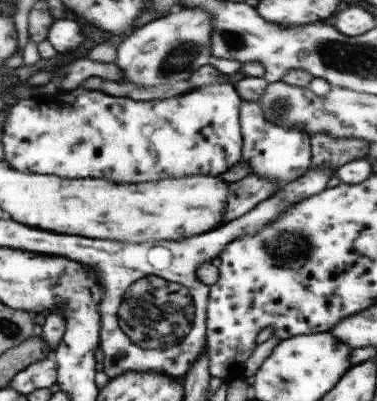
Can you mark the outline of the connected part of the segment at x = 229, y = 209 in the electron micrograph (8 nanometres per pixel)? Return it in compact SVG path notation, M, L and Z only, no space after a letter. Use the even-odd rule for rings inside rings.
M248 175L229 186L227 207L225 207L225 217L223 224L229 223L233 219L243 217L247 211L267 199L275 191L275 183L259 177L259 175Z

